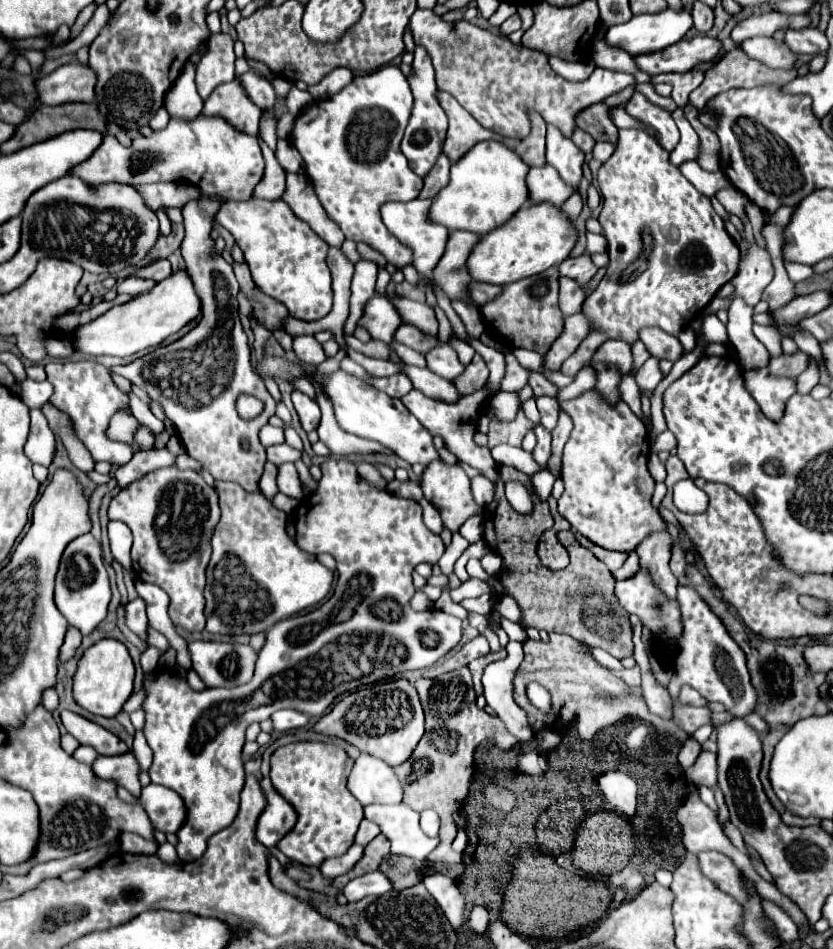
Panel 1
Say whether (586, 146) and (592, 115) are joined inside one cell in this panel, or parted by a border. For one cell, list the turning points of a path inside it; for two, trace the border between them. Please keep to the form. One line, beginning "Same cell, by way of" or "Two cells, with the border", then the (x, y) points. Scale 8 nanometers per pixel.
Two cells, with the border (576, 127), (583, 130), (583, 132), (587, 132), (587, 134), (590, 134), (596, 143)

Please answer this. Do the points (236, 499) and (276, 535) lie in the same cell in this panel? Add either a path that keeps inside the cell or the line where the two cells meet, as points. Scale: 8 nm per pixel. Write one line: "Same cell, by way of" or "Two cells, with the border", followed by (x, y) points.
Same cell, by way of (259, 519)

